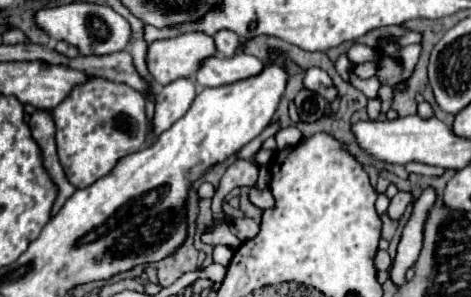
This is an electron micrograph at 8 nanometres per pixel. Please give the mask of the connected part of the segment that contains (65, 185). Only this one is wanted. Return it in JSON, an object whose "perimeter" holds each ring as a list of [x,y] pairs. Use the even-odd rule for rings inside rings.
{"perimeter":[[[36,110],[36,114],[30,116],[30,122],[28,122],[30,130],[32,130],[32,138],[36,140],[38,148],[40,148],[40,154],[42,154],[42,162],[44,162],[44,168],[48,172],[48,176],[52,178],[52,182],[58,186],[58,196],[54,200],[54,206],[52,206],[52,216],[56,216],[60,212],[60,208],[64,206],[64,202],[74,194],[74,186],[66,180],[64,176],[64,170],[58,162],[58,156],[56,156],[56,142],[54,142],[54,122],[52,122],[52,116],[50,112],[46,110]]]}

